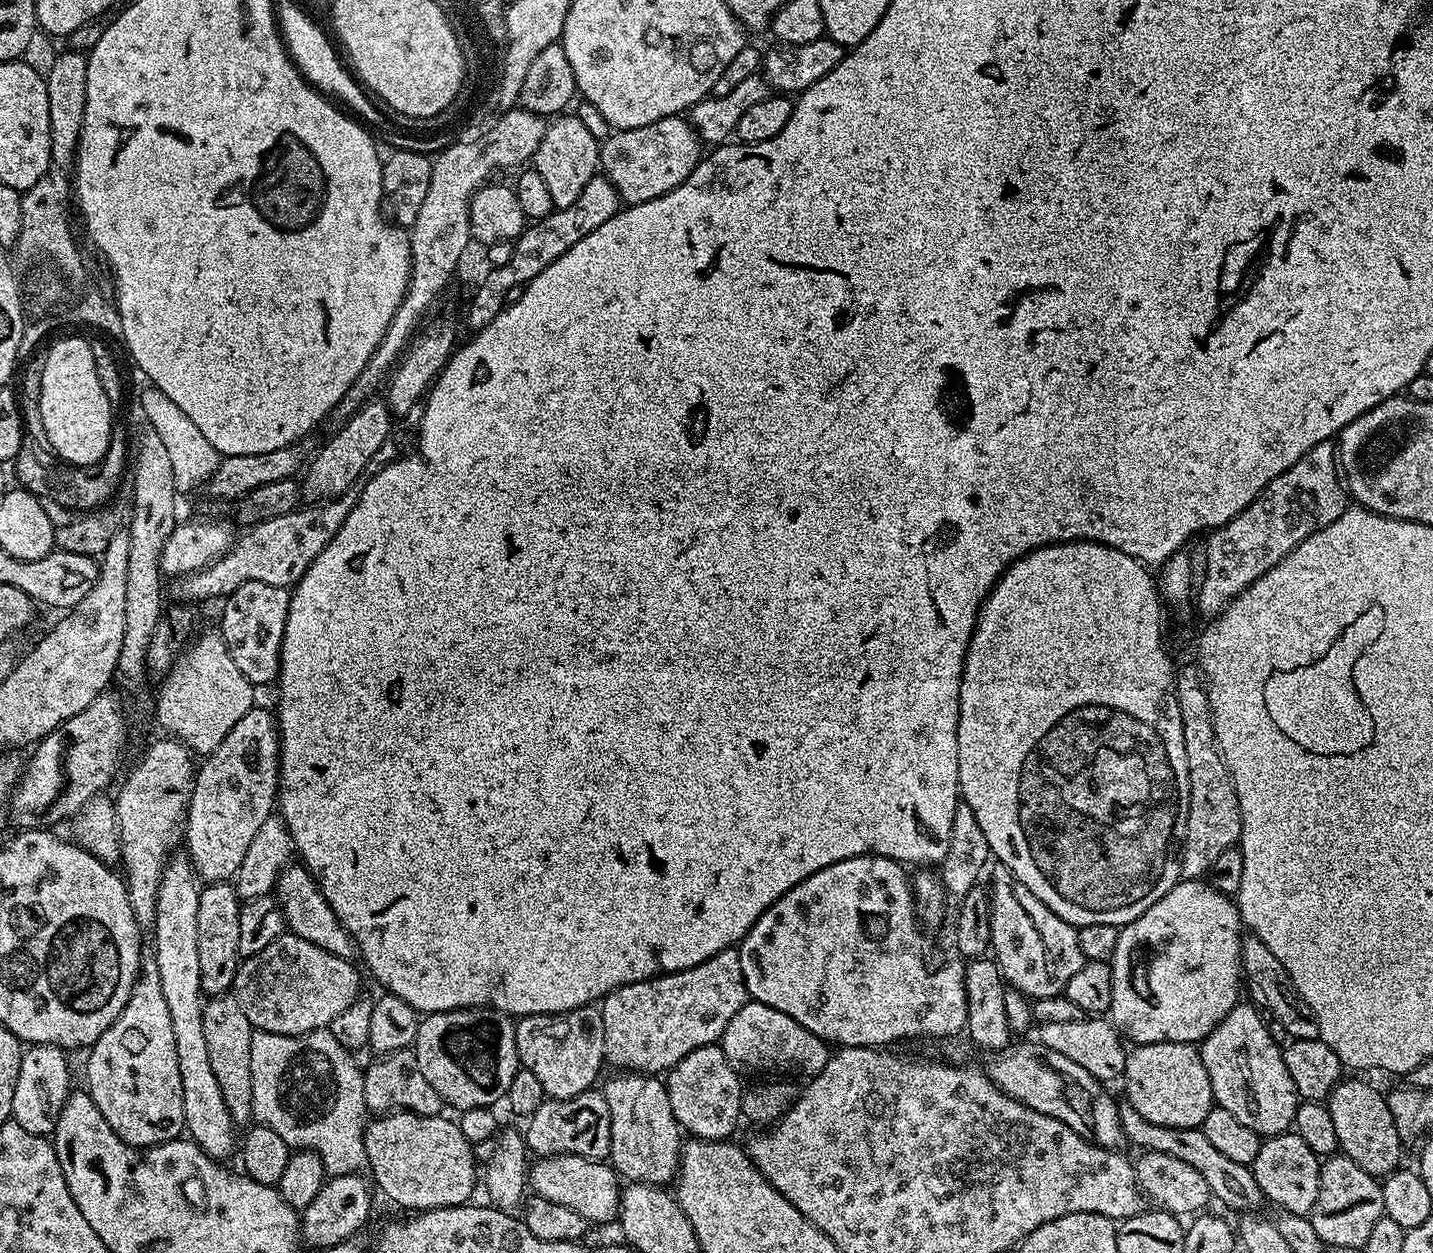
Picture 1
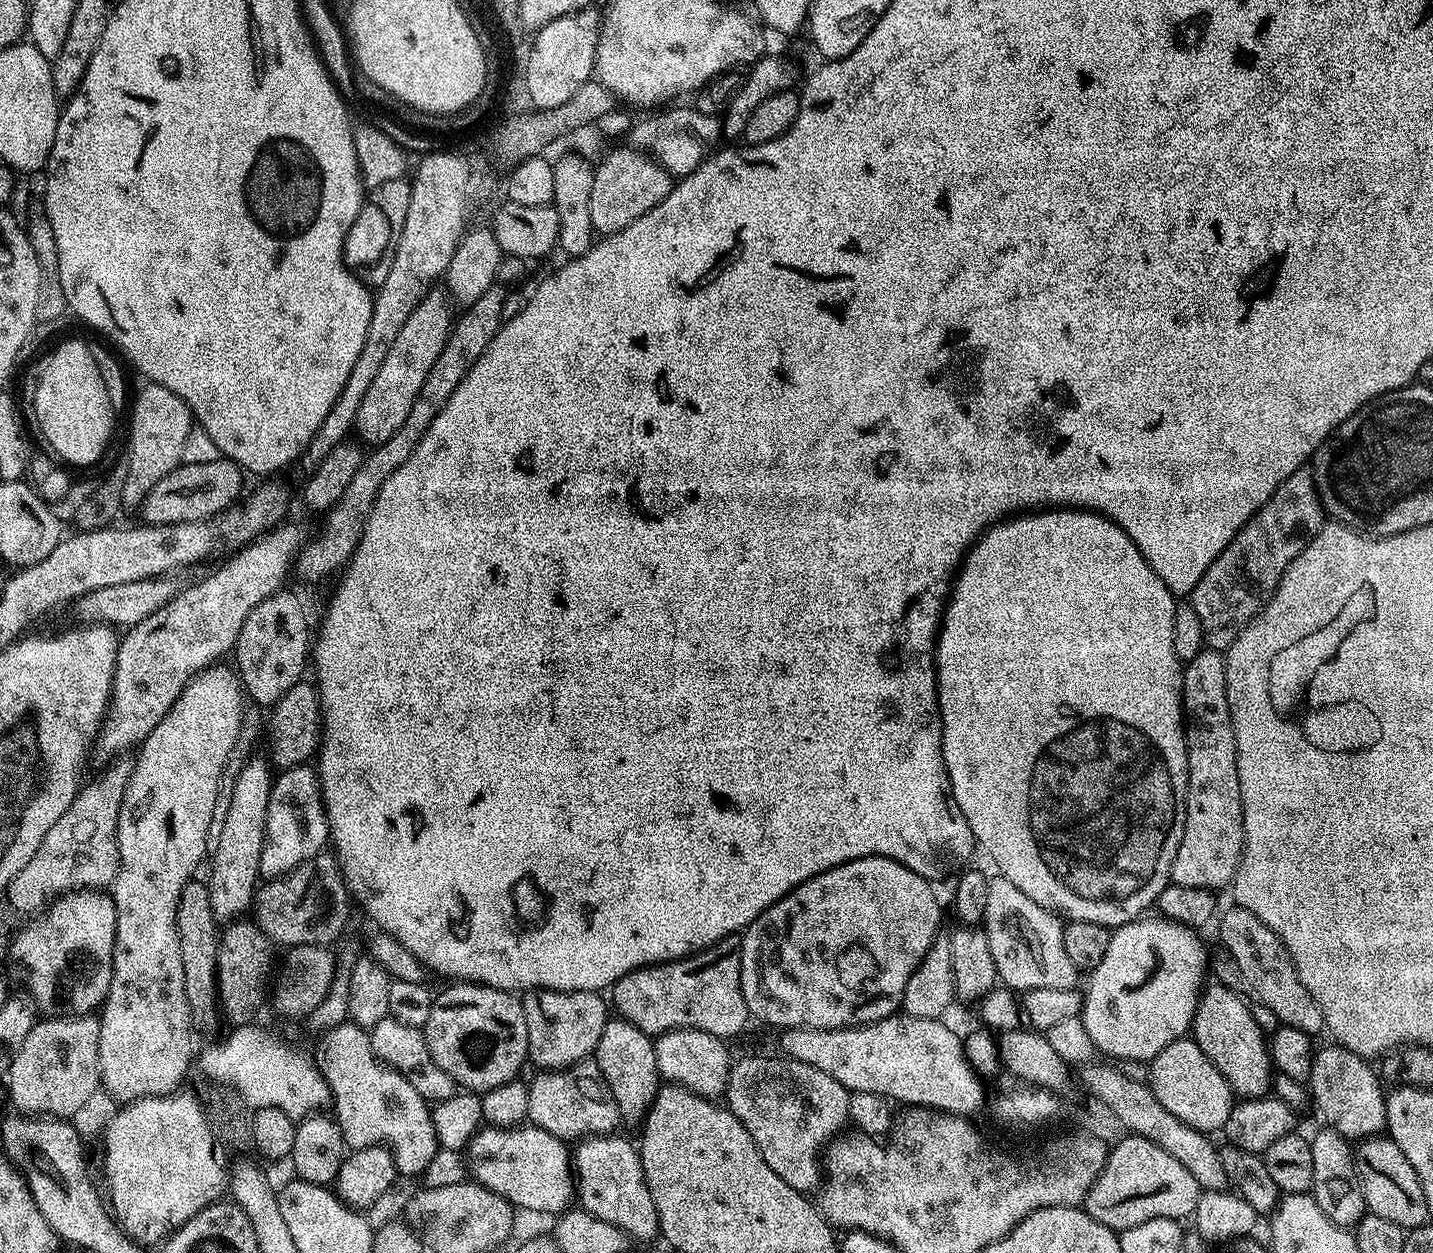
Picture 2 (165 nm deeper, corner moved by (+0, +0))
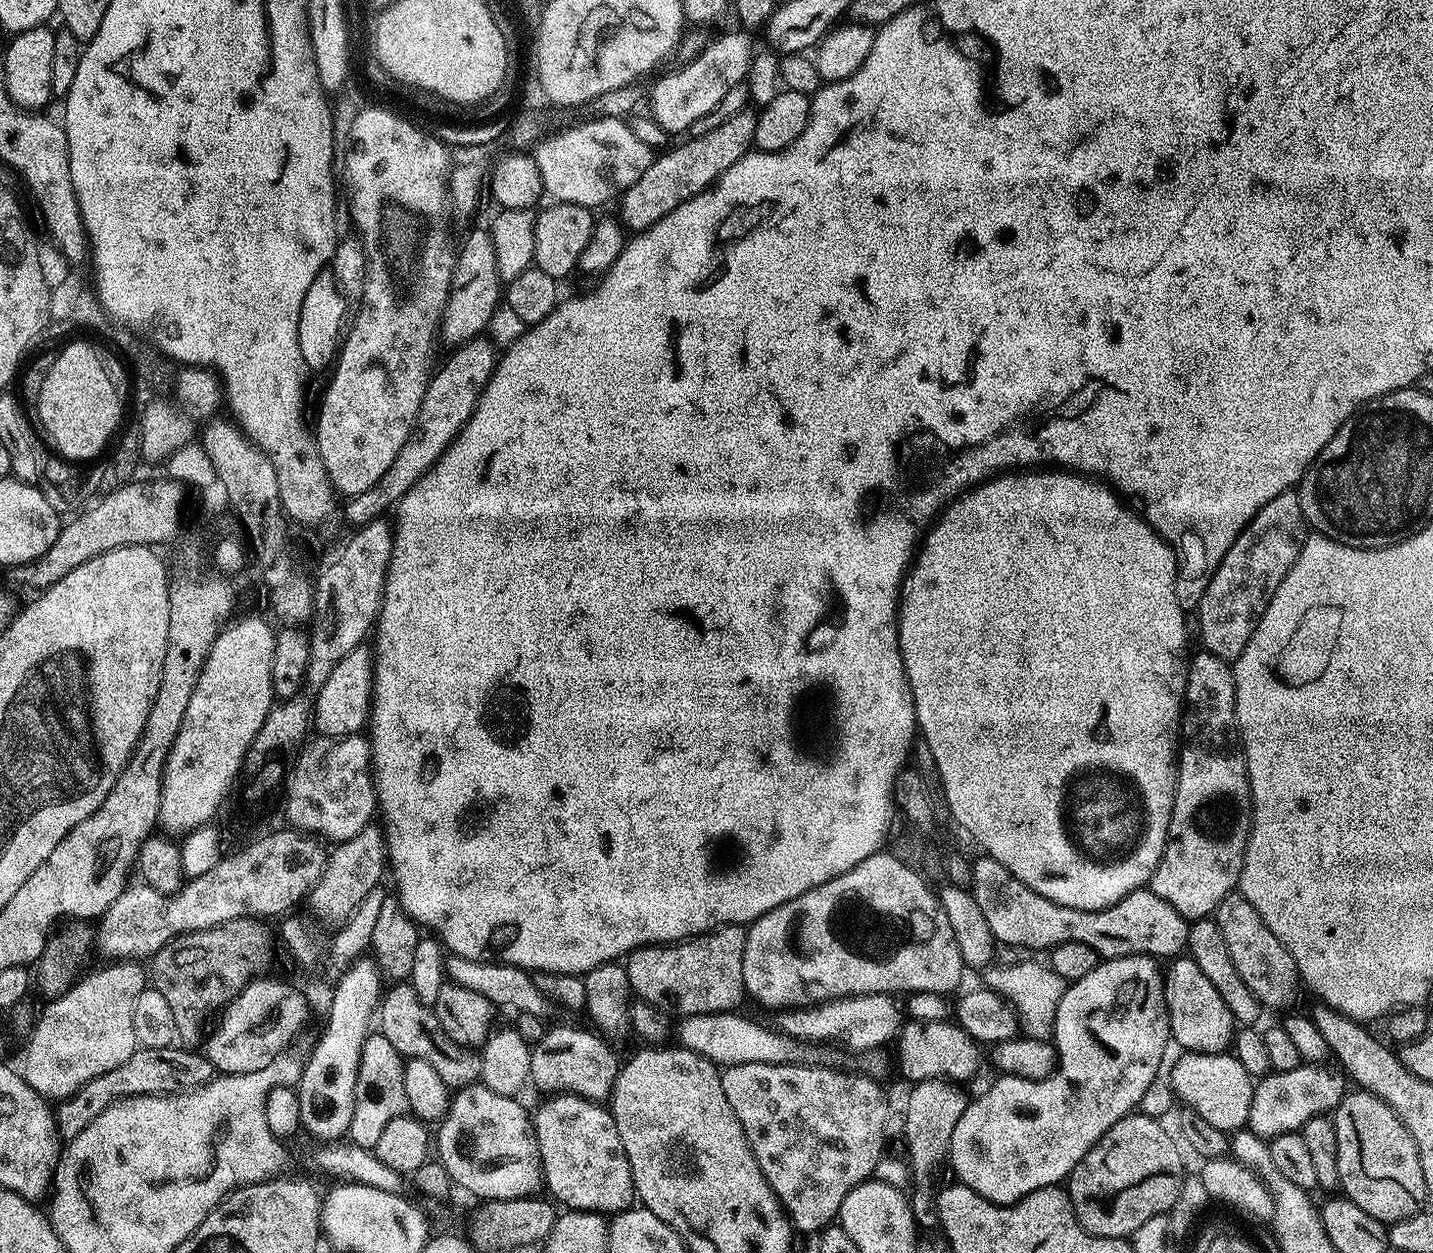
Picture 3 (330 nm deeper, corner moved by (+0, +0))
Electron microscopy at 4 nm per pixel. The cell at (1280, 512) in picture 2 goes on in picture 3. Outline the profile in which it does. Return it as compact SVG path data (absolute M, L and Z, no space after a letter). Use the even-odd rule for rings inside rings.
M1289 490L1266 502L1266 506L1262 506L1262 510L1258 510L1255 518L1238 534L1200 599L1198 615L1203 651L1229 662L1244 655L1246 642L1250 642L1258 631L1270 598L1274 598L1274 590L1278 590L1282 578L1286 578L1302 550L1306 539L1304 528L1306 521L1299 491Z

